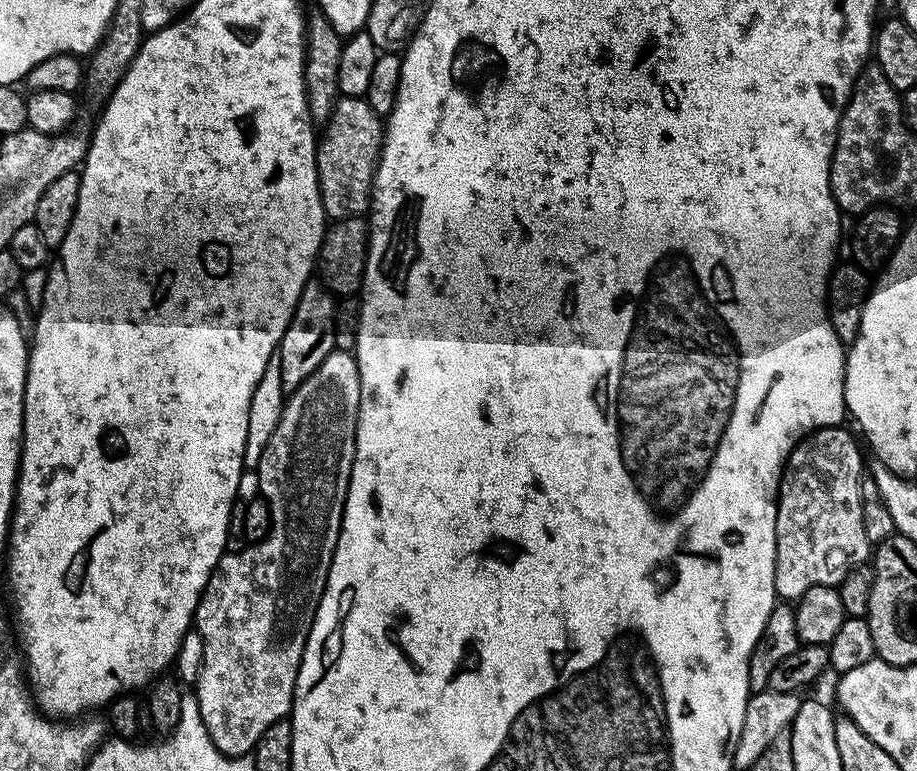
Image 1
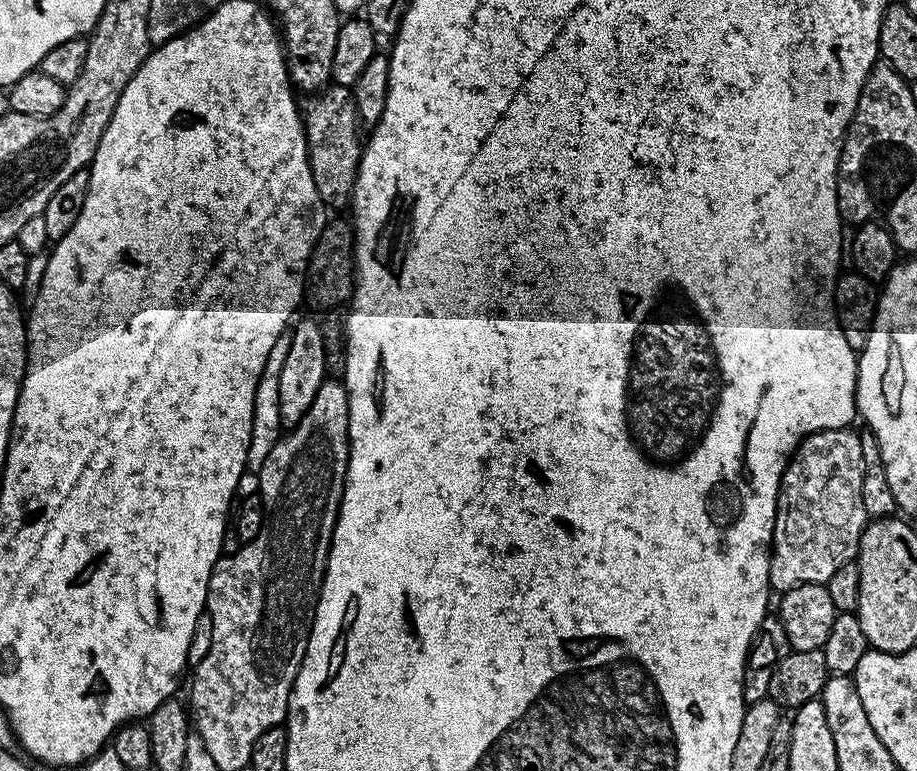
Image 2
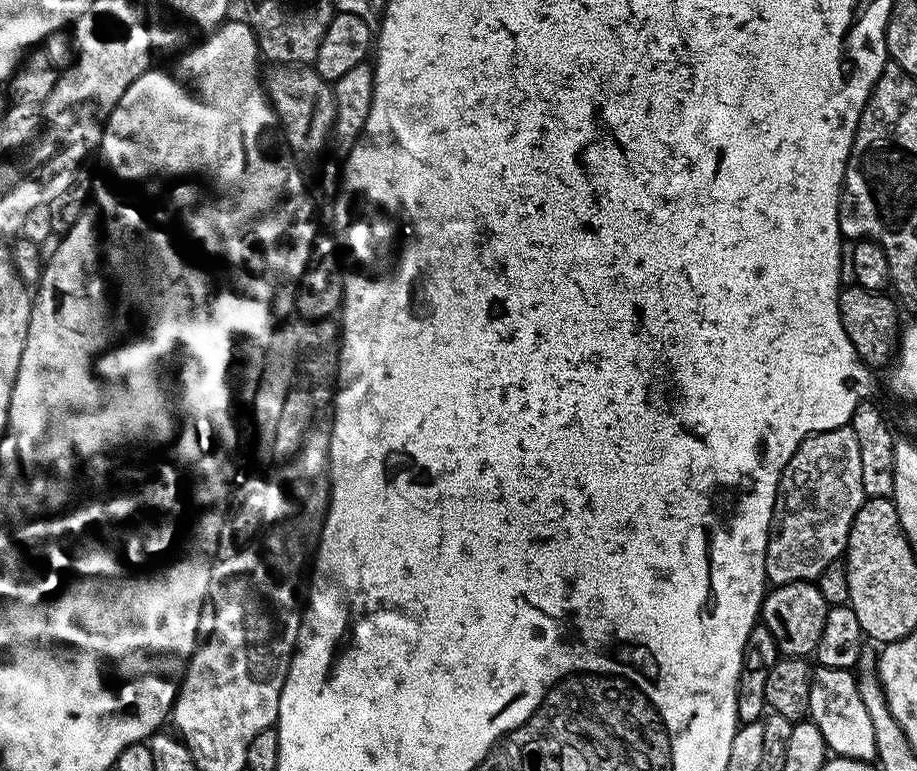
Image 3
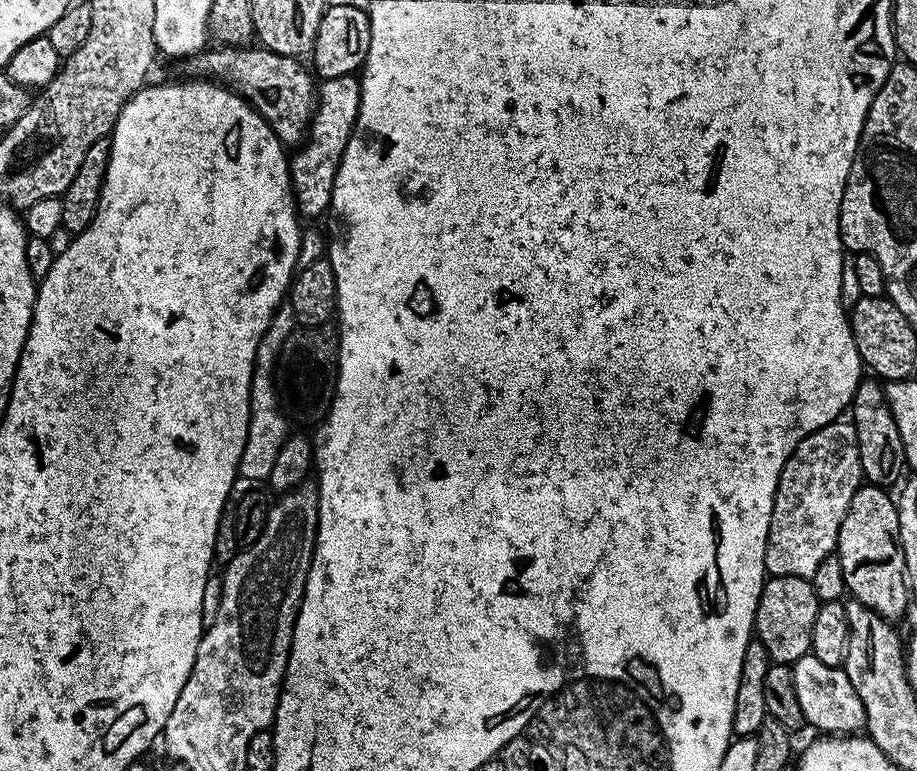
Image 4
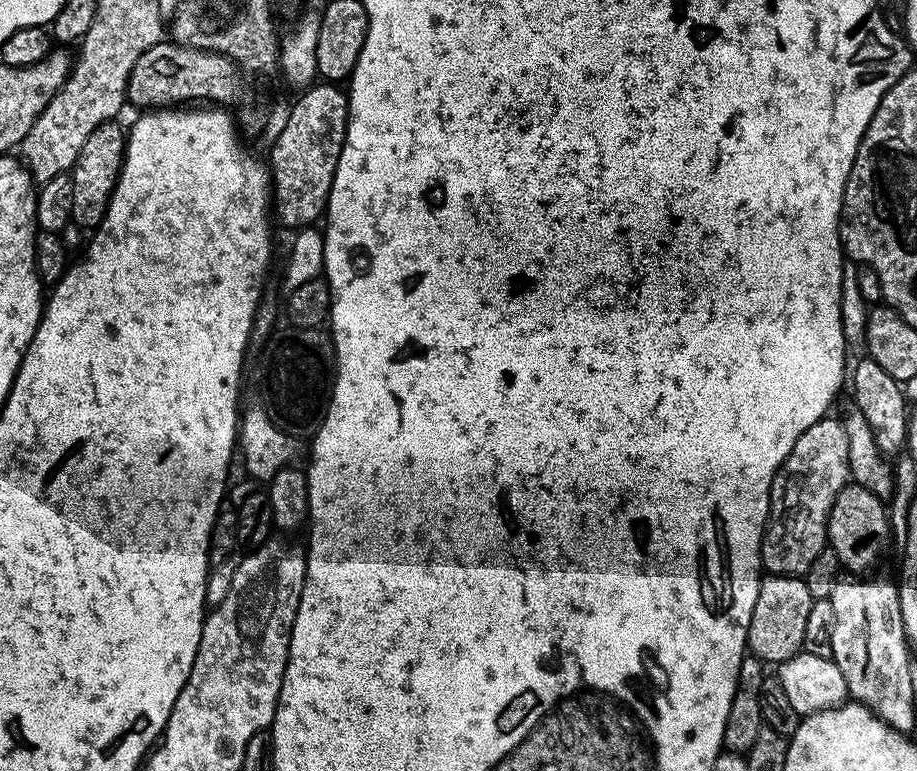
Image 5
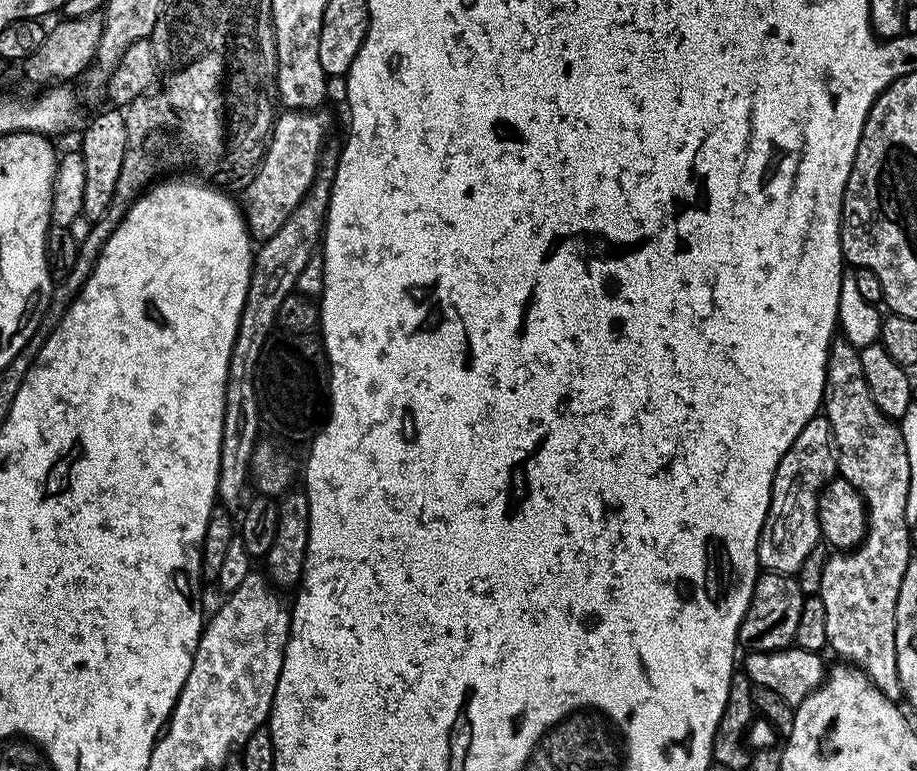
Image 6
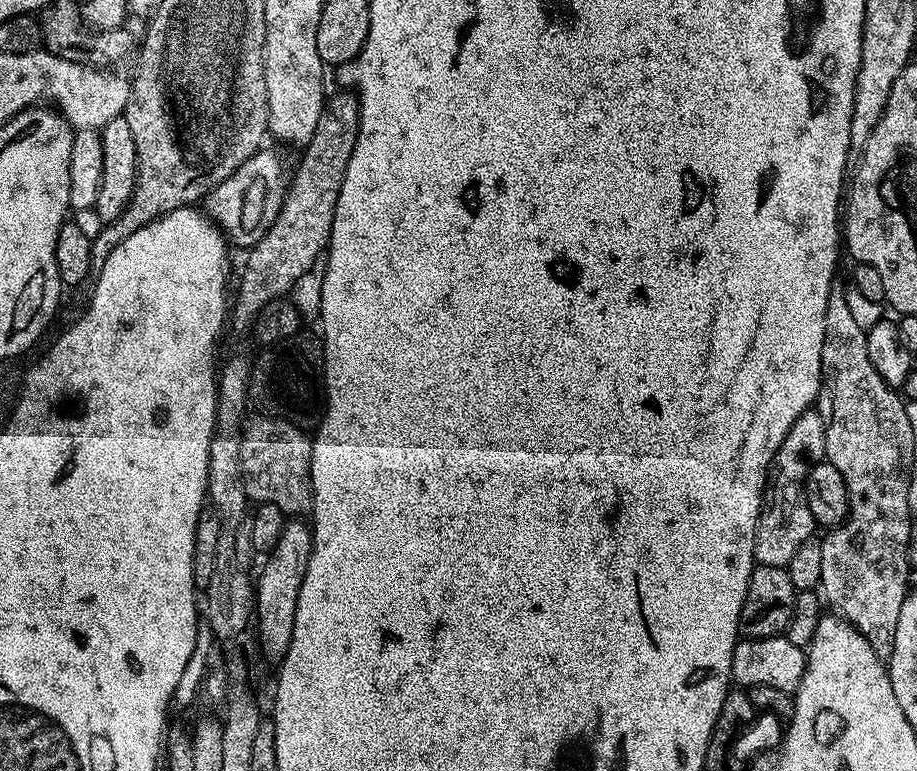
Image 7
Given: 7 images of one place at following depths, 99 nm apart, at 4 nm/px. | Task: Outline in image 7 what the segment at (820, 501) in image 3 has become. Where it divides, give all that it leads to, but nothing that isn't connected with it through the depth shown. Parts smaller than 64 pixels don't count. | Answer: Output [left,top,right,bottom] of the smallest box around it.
[756,411,826,566]

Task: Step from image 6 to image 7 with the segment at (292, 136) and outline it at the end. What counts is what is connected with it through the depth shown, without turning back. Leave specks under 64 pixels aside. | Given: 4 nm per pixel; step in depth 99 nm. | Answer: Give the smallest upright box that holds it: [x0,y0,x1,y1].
[207,150,289,250]

